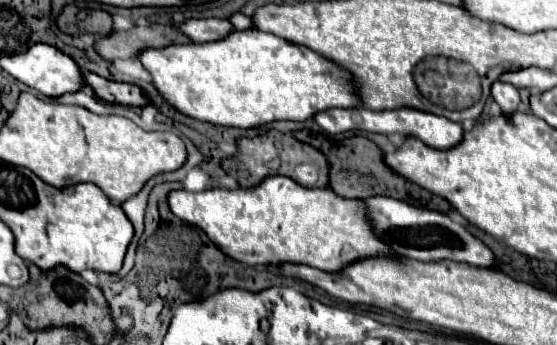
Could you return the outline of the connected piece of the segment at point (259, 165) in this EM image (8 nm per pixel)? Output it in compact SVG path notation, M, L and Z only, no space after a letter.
M272 129L254 139L238 139L238 149L240 153L234 155L232 161L234 161L234 179L242 187L256 187L268 175L286 175L302 187L328 187L330 165L326 157L312 145L294 139L290 133L280 133Z

